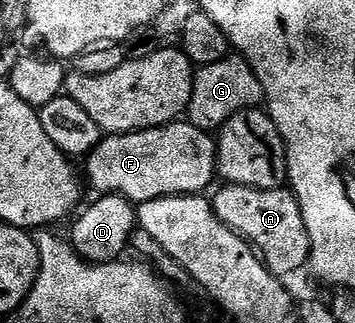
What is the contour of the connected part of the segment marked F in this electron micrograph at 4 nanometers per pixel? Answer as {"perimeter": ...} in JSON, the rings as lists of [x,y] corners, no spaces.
{"perimeter":[[[173,121],[163,127],[146,127],[143,131],[129,131],[126,135],[108,135],[86,156],[86,183],[100,195],[121,195],[137,205],[171,195],[199,195],[207,192],[212,178],[218,175],[216,161],[217,140],[209,132],[198,129],[187,121]]]}

